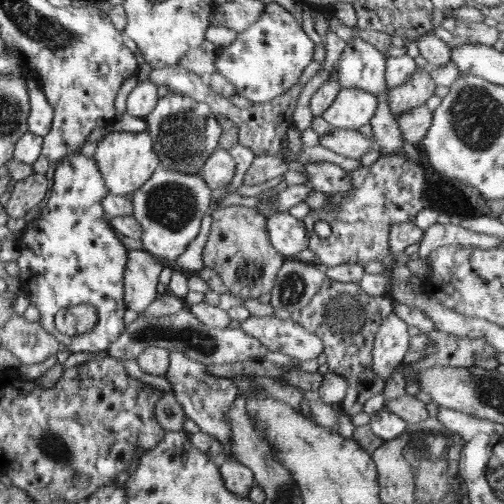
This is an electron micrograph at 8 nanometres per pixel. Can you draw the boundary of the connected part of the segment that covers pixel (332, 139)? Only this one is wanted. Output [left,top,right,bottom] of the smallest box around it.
[319,128,374,160]

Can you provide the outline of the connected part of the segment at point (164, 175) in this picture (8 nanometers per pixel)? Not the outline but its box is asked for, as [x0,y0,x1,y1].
[132,164,211,266]

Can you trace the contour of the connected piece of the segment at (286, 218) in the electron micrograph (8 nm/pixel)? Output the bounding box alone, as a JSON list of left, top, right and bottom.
[266,212,310,259]

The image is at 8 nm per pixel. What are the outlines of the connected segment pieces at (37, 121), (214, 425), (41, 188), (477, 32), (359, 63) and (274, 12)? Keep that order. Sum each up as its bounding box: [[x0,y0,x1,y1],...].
[[25,78,54,137],[165,350,239,462],[6,173,48,219],[432,17,499,48],[334,38,388,98],[216,3,314,103]]

